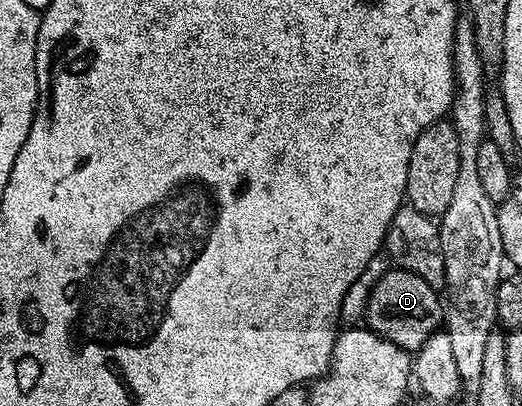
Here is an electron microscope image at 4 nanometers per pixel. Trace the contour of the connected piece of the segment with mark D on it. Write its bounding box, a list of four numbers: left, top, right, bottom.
[365,269,445,353]

